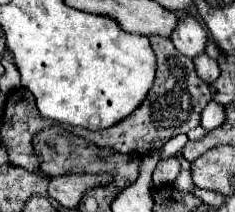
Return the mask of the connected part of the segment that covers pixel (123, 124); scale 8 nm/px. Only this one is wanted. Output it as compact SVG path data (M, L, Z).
M149 36L151 48L157 56L157 74L155 84L151 86L151 92L147 94L147 100L131 112L131 116L123 118L119 124L105 128L105 130L85 130L85 128L73 128L73 134L95 142L101 148L113 148L121 154L131 156L143 156L147 150L159 150L167 140L179 134L179 128L195 128L199 124L199 114L205 108L207 102L211 102L209 86L199 80L193 60L177 52L173 42L165 36Z

